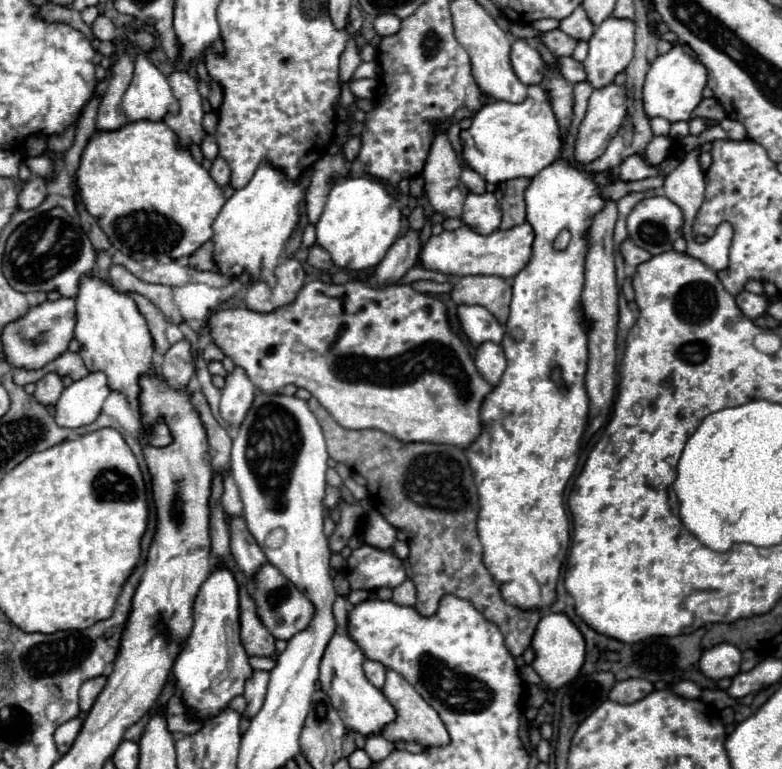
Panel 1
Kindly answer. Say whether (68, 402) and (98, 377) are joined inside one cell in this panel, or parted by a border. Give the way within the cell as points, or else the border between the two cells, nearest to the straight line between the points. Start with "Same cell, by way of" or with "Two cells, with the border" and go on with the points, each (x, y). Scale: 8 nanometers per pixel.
Same cell, by way of (83, 387)

